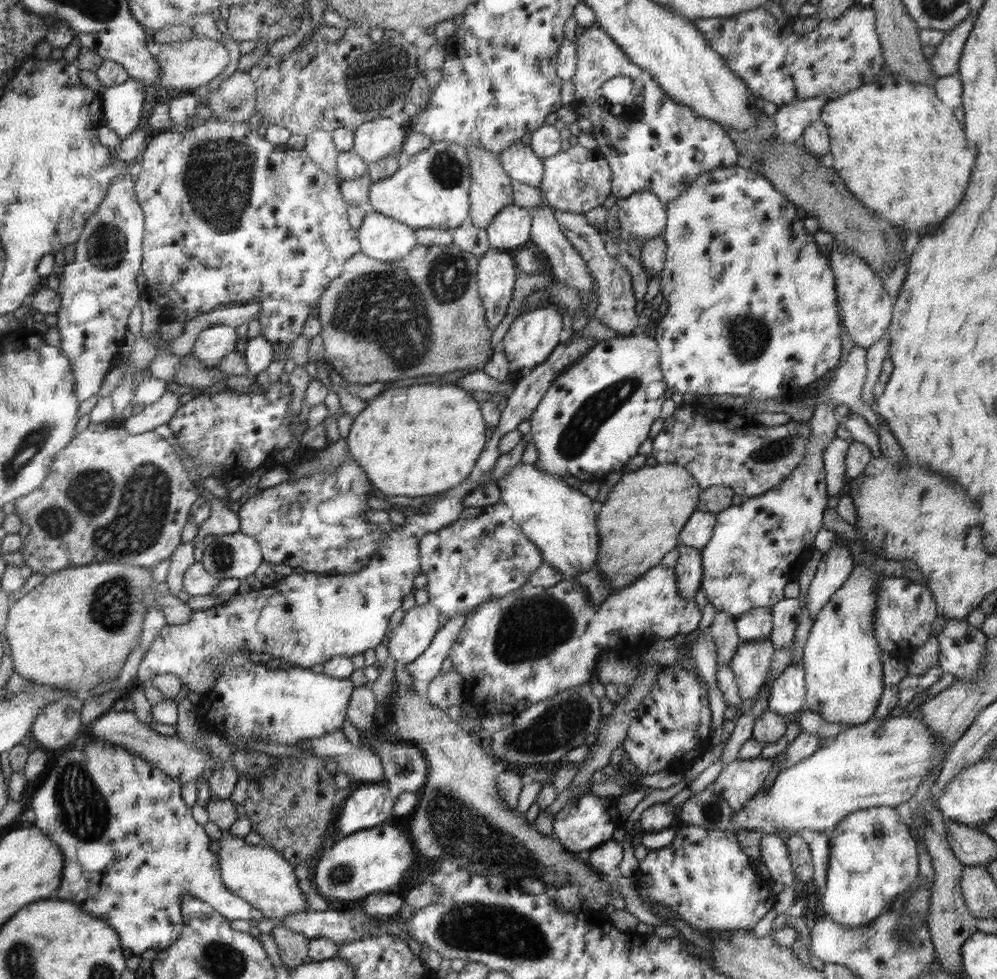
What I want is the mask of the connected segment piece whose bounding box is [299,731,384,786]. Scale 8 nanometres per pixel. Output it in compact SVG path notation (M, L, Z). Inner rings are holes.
M342 731L332 732L320 739L303 741L299 744L304 744L312 748L312 753L310 754L329 759L334 758L338 763L339 771L350 777L353 786L384 782L384 766L382 765L380 757L368 746L362 746L362 744L360 746L354 746L352 742L348 741L348 738L344 736Z

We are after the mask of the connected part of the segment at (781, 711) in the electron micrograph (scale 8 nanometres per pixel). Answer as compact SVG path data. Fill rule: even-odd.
M790 665L780 672L768 692L769 710L782 716L793 716L808 704L804 666Z

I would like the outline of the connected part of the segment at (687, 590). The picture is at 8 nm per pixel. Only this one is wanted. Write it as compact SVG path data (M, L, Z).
M680 545L679 557L673 566L677 573L677 584L684 599L695 599L703 577L700 549Z

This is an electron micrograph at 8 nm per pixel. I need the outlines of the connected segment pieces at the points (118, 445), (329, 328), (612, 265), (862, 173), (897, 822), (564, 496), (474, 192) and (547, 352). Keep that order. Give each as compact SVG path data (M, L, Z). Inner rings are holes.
M116 420L89 424L70 441L68 447L58 453L42 486L15 501L14 513L30 527L19 551L34 573L45 576L94 562L118 562L153 568L180 545L182 528L190 519L199 498L200 492L184 469L174 446L158 433L130 433Z
M452 242L443 246L417 246L409 253L409 256L395 262L380 262L370 259L363 253L358 253L350 259L344 267L344 271L334 279L325 289L322 299L318 302L318 320L322 322L322 336L324 343L324 361L342 376L342 380L354 384L370 384L373 382L388 383L401 378L412 378L422 375L445 375L459 369L481 370L492 360L493 352L498 348L491 347L492 330L486 322L486 308L478 295L478 258L456 247Z
M554 208L556 221L562 230L561 234L572 243L580 257L586 262L591 275L598 283L599 303L596 306L596 313L593 318L597 318L606 324L608 328L616 330L620 336L628 336L638 332L639 328L639 309L641 303L635 297L633 277L630 276L629 269L624 268L617 258L612 258L606 251L605 242L599 230L588 224L586 216L574 214L574 212L564 212Z
M886 70L878 80L836 100L826 101L820 120L828 127L833 169L841 175L849 191L866 208L896 225L910 240L936 233L962 202L978 148L976 144L966 142L962 124L952 114L952 108L938 98L934 86L909 81L901 73Z
M897 808L858 810L842 819L834 829L822 908L830 920L848 928L860 928L890 910L894 900L920 876L916 838Z
M522 462L518 463L516 467L510 469L510 473L506 473L506 475L498 481L497 485L501 492L500 503L512 510L514 522L519 524L520 530L522 530L522 532L540 549L543 561L550 563L552 567L558 569L558 571L562 573L563 578L574 580L575 576L596 568L596 564L598 564L598 551L601 550L601 534L598 532L598 526L596 526L596 512L592 510L592 500L590 500L588 496L584 496L583 492L572 487L572 485L566 484L566 481L562 478L550 477L550 475L546 475L544 470L540 471L540 469L534 466L534 464L526 464Z
M468 145L466 152L470 158L470 172L472 173L472 186L469 190L469 221L477 228L487 229L494 217L506 206L514 204L514 188L512 178L504 169L499 155L494 154L478 145Z
M554 306L537 307L532 311L521 310L520 316L510 325L508 331L500 342L500 348L505 353L509 362L516 362L519 369L535 367L546 363L552 352L561 344L560 332L562 332L562 314Z

